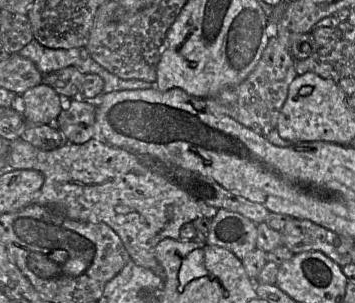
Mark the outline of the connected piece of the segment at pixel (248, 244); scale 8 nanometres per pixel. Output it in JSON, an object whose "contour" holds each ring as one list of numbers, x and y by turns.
{"contour":[[218,209,205,235,207,245,227,249,242,260,256,249,257,224,240,213]]}

